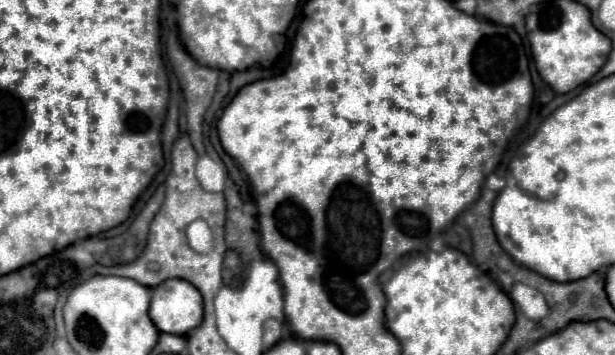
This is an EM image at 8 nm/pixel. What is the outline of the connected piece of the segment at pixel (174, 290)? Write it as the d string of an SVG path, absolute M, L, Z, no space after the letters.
M179 278L165 280L151 290L149 318L159 332L185 336L197 328L203 318L203 300L199 290Z

